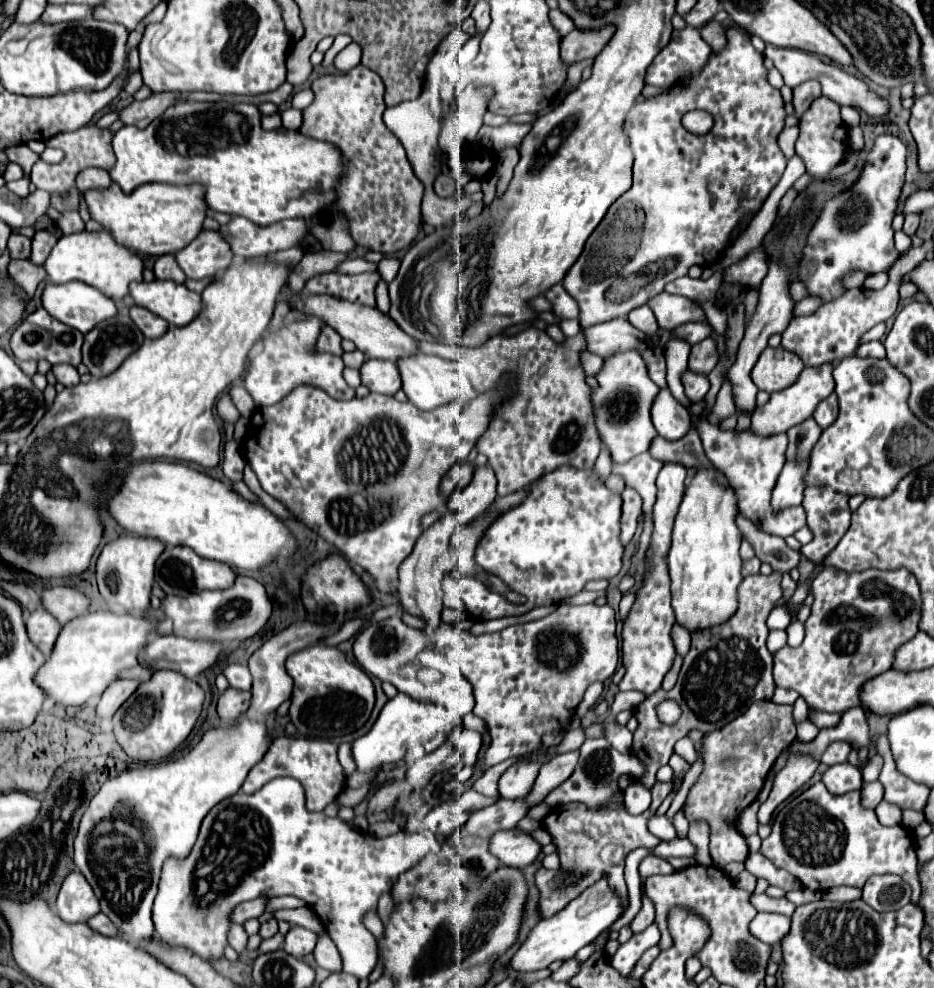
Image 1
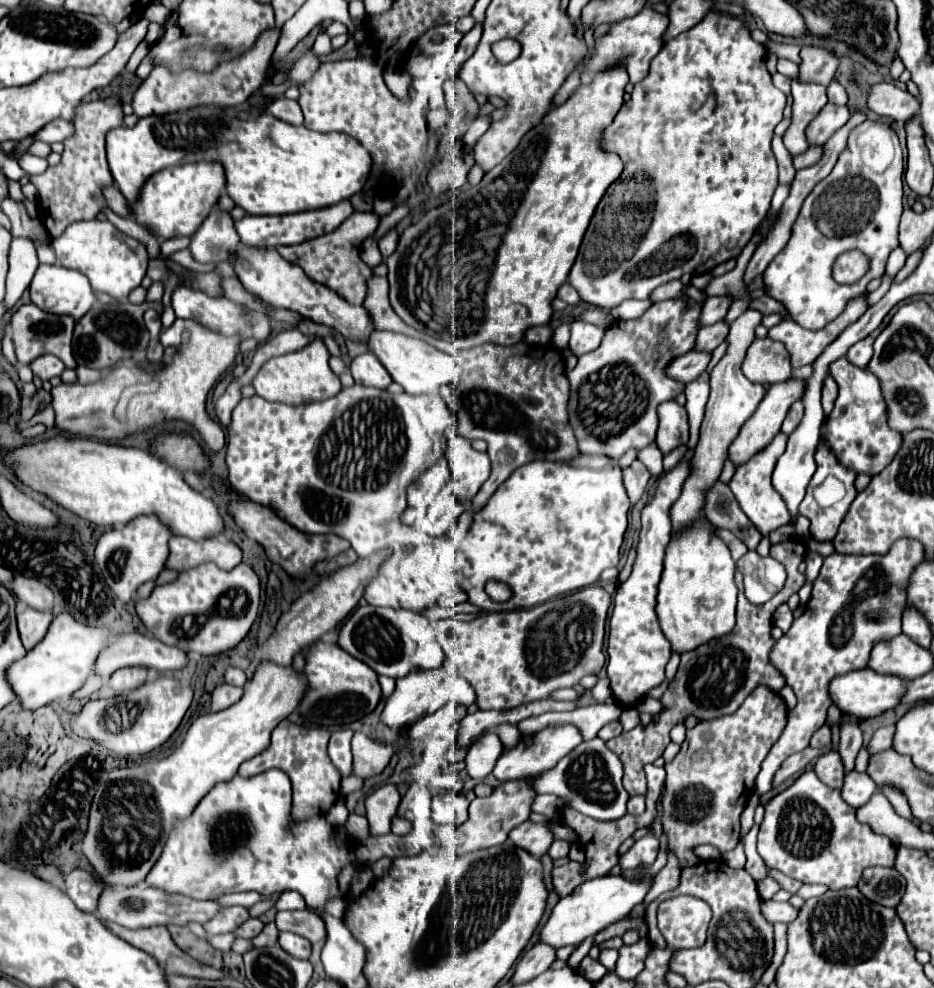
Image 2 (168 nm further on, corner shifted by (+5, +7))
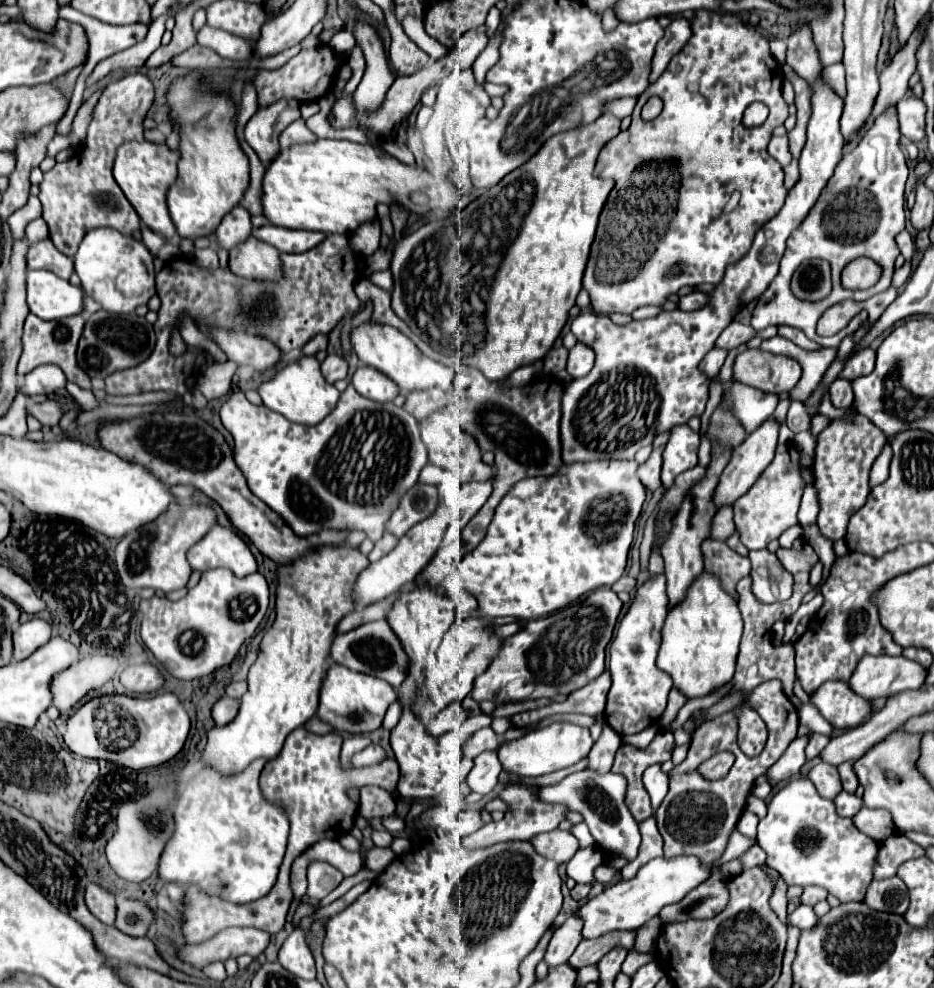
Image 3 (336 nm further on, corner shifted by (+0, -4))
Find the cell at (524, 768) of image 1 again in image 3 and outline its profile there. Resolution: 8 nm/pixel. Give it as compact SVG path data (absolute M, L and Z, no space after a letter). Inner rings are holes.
M551 722L545 728L537 728L527 732L525 736L503 744L497 754L499 754L499 762L503 764L505 770L519 774L519 776L543 776L561 768L569 768L573 764L577 764L579 760L583 760L589 750L593 748L595 740L589 734L589 728L571 724L571 722Z

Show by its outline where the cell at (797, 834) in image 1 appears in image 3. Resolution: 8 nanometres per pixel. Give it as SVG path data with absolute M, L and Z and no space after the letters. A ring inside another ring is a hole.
M797 778L787 782L769 802L765 810L765 800L755 798L749 794L745 808L751 810L753 814L759 816L759 826L757 826L757 844L767 852L767 866L777 870L785 882L791 884L801 884L801 886L823 886L827 888L833 896L837 896L841 902L859 902L863 900L867 886L873 880L873 866L875 866L875 852L877 852L877 842L871 840L869 836L861 834L851 818L841 818L835 812L835 804L827 798L821 798L811 780L807 778Z

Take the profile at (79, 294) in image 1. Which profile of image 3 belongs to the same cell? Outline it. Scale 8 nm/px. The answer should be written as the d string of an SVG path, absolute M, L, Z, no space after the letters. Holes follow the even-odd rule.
M27 270L27 304L43 320L61 320L83 312L83 292L49 270Z

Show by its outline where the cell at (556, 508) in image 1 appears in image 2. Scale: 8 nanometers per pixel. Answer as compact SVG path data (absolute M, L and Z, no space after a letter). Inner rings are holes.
M578 455L572 461L526 463L518 467L508 481L502 483L502 487L496 489L474 519L470 533L460 545L456 583L466 591L468 603L482 611L530 609L552 597L594 585L604 569L618 565L622 537L628 527L628 509L630 501L622 485L622 469L608 457ZM488 579L508 583L514 597L506 603L492 601L484 591Z

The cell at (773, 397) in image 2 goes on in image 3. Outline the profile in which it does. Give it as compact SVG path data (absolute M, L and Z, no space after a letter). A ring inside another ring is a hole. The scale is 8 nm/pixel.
M767 420L767 422L761 424L761 428L751 432L747 436L747 440L739 448L733 450L731 462L725 466L725 470L723 470L721 478L719 478L719 484L717 484L715 492L713 492L713 504L715 504L717 510L721 506L733 504L739 496L743 496L755 484L755 480L761 476L761 472L771 464L775 448L777 448L777 434L779 434L779 424L775 420Z

